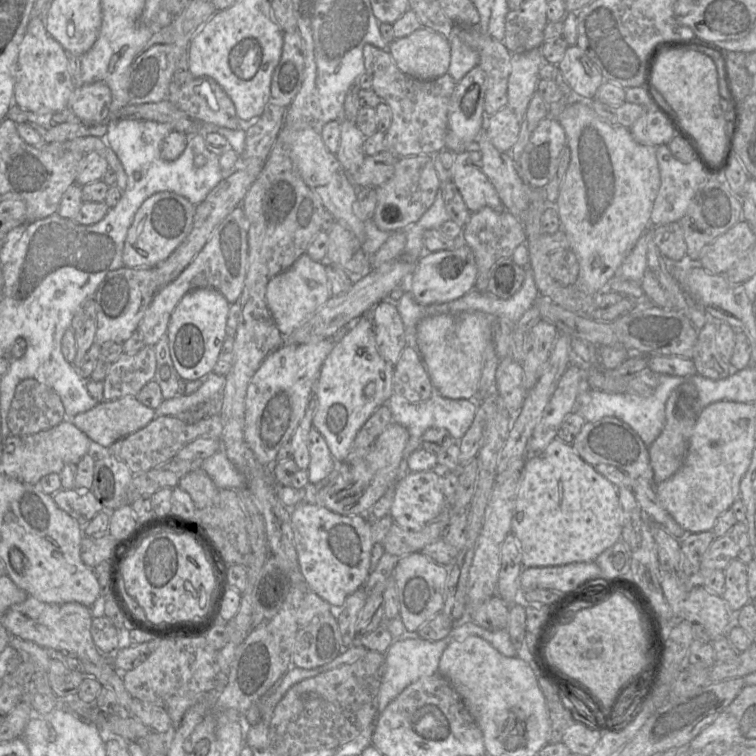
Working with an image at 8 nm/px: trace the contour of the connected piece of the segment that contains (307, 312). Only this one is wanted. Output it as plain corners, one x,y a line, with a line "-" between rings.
307,254
300,256
289,269
273,277
266,289
268,308
283,336
290,335
331,296
326,264
312,260

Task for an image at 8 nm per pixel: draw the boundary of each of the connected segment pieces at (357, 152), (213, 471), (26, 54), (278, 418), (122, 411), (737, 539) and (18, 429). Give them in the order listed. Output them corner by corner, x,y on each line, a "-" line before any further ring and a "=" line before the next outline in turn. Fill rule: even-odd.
342,119
340,146
336,154
345,172
351,176
363,164
366,154
363,149
365,137
355,122
=
222,448
202,461
203,470
218,489
241,490
246,487
244,475
229,461
=
32,16
19,46
14,97
20,108
32,112
58,112
68,107
75,90
74,79
69,73
66,51
51,37
42,17
=
324,339
311,344
282,345
268,355
251,379
245,401
244,438
265,466
276,462
280,448
291,440
303,419
314,383
335,341
=
126,396
113,401
102,401
93,409
68,420
91,440
95,448
107,450
118,440
146,427
156,417
155,410
144,406
135,397
=
736,522
723,536
715,538
703,554
700,569
724,571
728,564
737,559
740,550
749,545
747,522
=
25,379
15,389
7,416
12,436
49,430
66,419
60,397
48,386

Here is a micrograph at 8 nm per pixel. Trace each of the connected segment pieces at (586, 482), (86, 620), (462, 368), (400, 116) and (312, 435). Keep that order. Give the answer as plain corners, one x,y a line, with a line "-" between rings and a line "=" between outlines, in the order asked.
556,437
542,452
526,458
511,522
511,533
519,544
523,568
593,562
621,539
622,529
623,510
617,487
587,463
572,444
=
28,595
24,602
9,608
2,618
2,624
11,636
34,642
46,649
71,654
97,666
112,664
112,655
103,654
94,644
91,635
92,620
90,608
82,604
76,602
48,604
=
481,311
460,314
440,314
423,318
417,325
416,347
427,367
436,391
450,399
476,399
479,403
479,383
486,347
493,343
496,317
=
366,45
365,70
373,82
373,91
392,110
392,123
385,133
385,151
397,158
433,155
447,150
448,109
457,82
448,74
433,80
419,80
403,73
387,49
=
314,427
309,432
309,452
308,476
311,484
318,483
333,472
336,472
338,463
332,456
325,438

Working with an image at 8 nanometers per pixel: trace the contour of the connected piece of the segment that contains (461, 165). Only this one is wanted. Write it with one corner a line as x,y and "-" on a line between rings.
465,150
455,154
452,181
471,213
484,207
505,210
495,187
483,172
480,151

